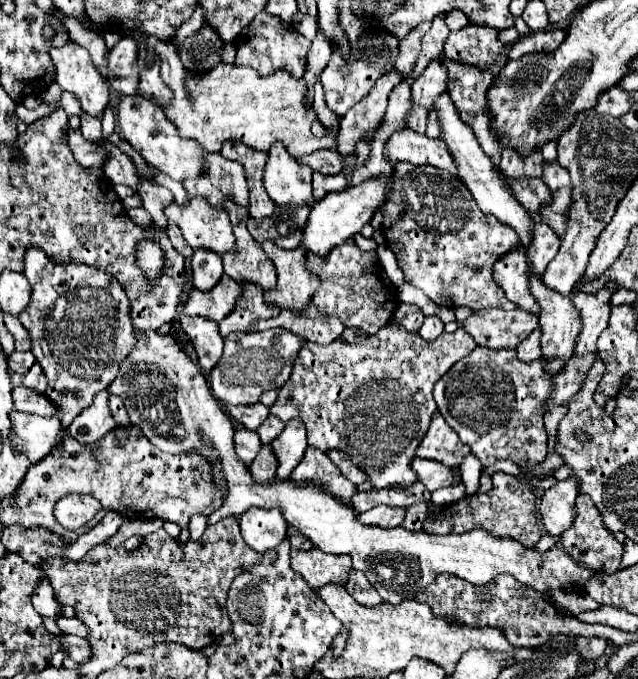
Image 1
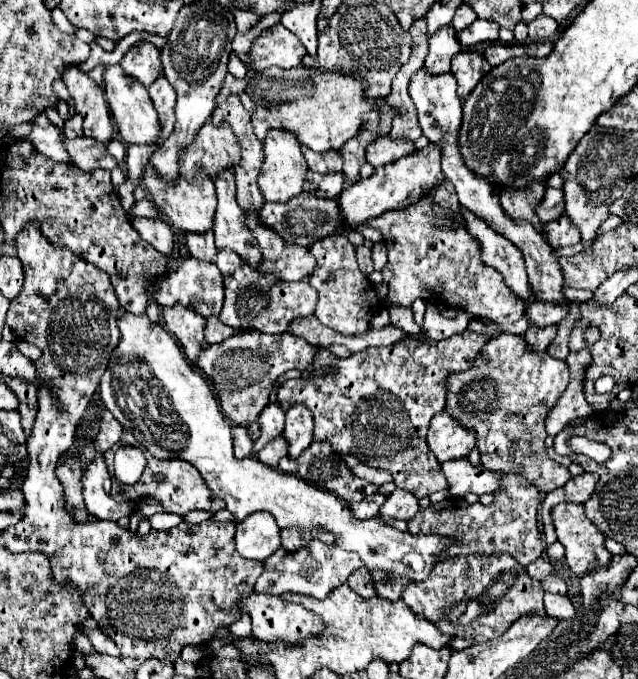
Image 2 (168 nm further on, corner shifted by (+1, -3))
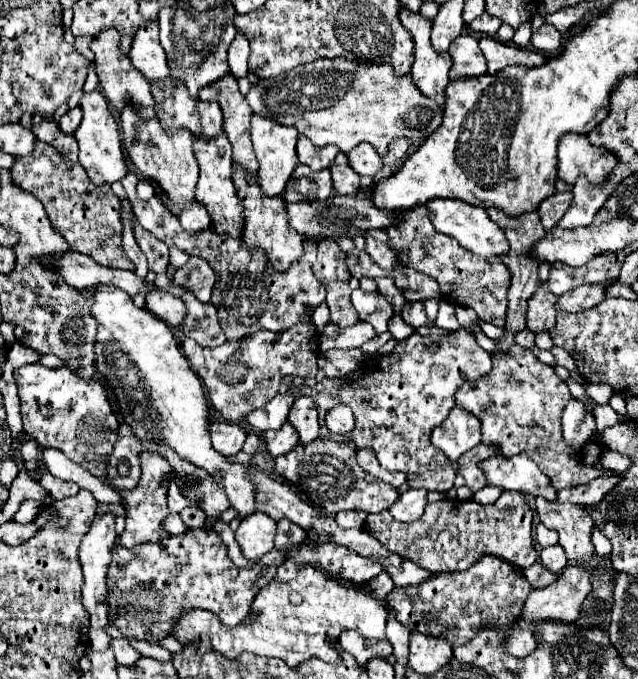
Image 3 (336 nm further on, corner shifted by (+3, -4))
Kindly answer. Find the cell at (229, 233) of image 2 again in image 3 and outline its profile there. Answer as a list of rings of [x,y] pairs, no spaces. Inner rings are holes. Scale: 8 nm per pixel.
[[[224,133],[210,141],[192,137],[192,149],[194,149],[196,161],[200,163],[196,199],[208,209],[212,225],[220,235],[242,237],[242,207],[240,207],[240,199],[238,199],[238,193],[232,183],[232,145],[230,145],[228,137]]]

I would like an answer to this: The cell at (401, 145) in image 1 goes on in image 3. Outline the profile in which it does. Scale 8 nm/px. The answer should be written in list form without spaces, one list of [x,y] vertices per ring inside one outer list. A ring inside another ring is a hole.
[[[360,143],[360,145],[354,147],[352,151],[348,151],[346,157],[348,157],[348,165],[350,165],[358,175],[374,177],[374,175],[382,169],[380,155],[374,151],[374,147],[372,147],[370,143]]]

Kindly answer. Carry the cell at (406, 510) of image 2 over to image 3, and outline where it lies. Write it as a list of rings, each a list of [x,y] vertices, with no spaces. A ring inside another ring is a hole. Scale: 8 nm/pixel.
[[[410,489],[410,491],[402,493],[400,499],[388,511],[398,521],[406,521],[406,523],[416,521],[416,519],[420,519],[420,515],[424,513],[424,507],[428,503],[426,495],[428,495],[428,491],[424,491],[424,489]]]

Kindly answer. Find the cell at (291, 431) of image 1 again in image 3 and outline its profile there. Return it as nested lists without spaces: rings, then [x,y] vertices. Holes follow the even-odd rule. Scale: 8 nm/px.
[[[298,397],[288,413],[288,421],[296,427],[300,443],[310,443],[318,437],[318,411],[312,397]]]

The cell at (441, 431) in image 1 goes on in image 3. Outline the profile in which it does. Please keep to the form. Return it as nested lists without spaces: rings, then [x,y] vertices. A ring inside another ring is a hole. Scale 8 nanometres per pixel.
[[[454,407],[448,419],[432,431],[430,439],[432,445],[442,449],[450,461],[456,461],[462,453],[466,453],[482,441],[480,421],[472,413]]]

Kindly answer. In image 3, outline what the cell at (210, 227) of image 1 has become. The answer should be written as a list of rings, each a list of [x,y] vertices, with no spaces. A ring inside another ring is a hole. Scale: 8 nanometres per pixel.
[[[124,107],[124,111],[120,113],[120,125],[122,125],[122,135],[124,135],[124,145],[126,151],[134,163],[134,167],[150,181],[156,181],[158,187],[162,187],[164,195],[174,203],[176,209],[184,209],[188,205],[194,203],[194,191],[196,191],[196,181],[198,181],[198,163],[196,157],[192,153],[192,133],[190,131],[176,131],[176,135],[168,135],[162,127],[160,121],[154,117],[150,121],[140,123],[140,115],[136,115],[136,111],[132,111],[132,107]]]

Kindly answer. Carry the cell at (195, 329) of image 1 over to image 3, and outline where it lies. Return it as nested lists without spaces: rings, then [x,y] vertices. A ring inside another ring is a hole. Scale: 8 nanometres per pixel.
[[[150,291],[146,295],[146,309],[172,327],[182,325],[186,315],[184,303],[166,291]]]

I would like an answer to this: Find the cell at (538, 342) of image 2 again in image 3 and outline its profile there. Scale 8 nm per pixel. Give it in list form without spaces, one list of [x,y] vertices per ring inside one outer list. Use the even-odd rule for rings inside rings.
[[[542,283],[538,291],[528,299],[526,325],[532,333],[550,331],[556,323],[556,295],[548,291],[548,283]]]

